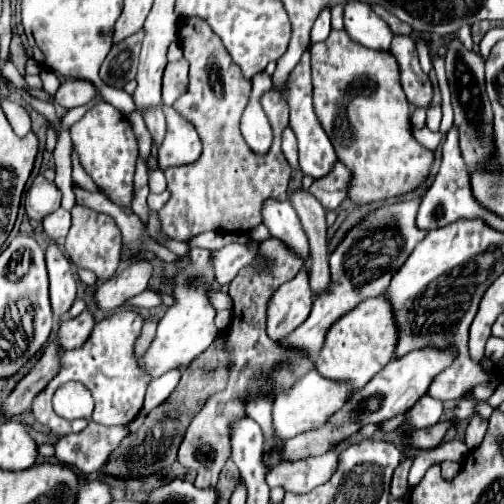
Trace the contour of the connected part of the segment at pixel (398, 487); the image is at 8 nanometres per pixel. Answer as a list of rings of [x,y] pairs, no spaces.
[[[403,457],[403,461],[399,463],[399,467],[395,469],[393,481],[391,481],[391,495],[393,495],[393,499],[403,499],[403,497],[409,495],[411,487],[407,485],[407,473],[409,473],[411,463],[413,461],[409,457]]]

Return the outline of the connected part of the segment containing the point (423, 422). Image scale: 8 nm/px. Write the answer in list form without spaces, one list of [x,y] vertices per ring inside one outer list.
[[[425,395],[421,397],[413,409],[409,409],[409,417],[411,417],[411,423],[417,427],[417,429],[423,429],[423,427],[431,427],[439,421],[439,417],[443,415],[443,403]]]

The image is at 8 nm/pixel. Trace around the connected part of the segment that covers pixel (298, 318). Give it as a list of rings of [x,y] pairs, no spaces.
[[[289,281],[283,283],[267,307],[267,335],[273,341],[281,341],[309,317],[311,303],[309,287],[289,287]]]

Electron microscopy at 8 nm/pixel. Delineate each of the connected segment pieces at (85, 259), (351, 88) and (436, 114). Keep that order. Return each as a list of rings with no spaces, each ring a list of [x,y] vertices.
[[[75,205],[73,207],[73,225],[71,225],[69,235],[67,235],[65,251],[77,267],[93,271],[99,279],[111,279],[119,267],[121,231],[109,215],[91,211],[91,209],[81,207],[81,205]]]
[[[331,31],[325,41],[313,43],[311,51],[311,69],[313,69],[313,105],[321,127],[331,139],[337,157],[351,171],[347,197],[353,205],[369,205],[387,201],[391,197],[401,197],[425,185],[435,153],[417,143],[411,133],[409,123],[409,103],[401,89],[399,65],[389,51],[367,49],[347,35],[347,31]]]
[[[429,107],[427,109],[427,127],[431,131],[439,131],[439,123],[441,123],[441,107]]]

